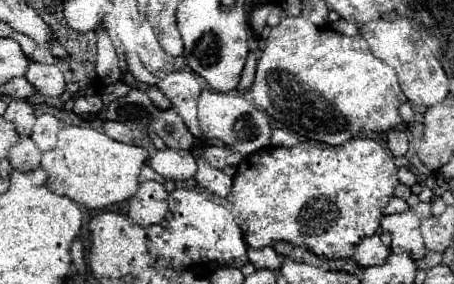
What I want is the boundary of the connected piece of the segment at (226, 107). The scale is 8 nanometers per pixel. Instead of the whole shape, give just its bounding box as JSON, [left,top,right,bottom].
[198,91,272,155]

